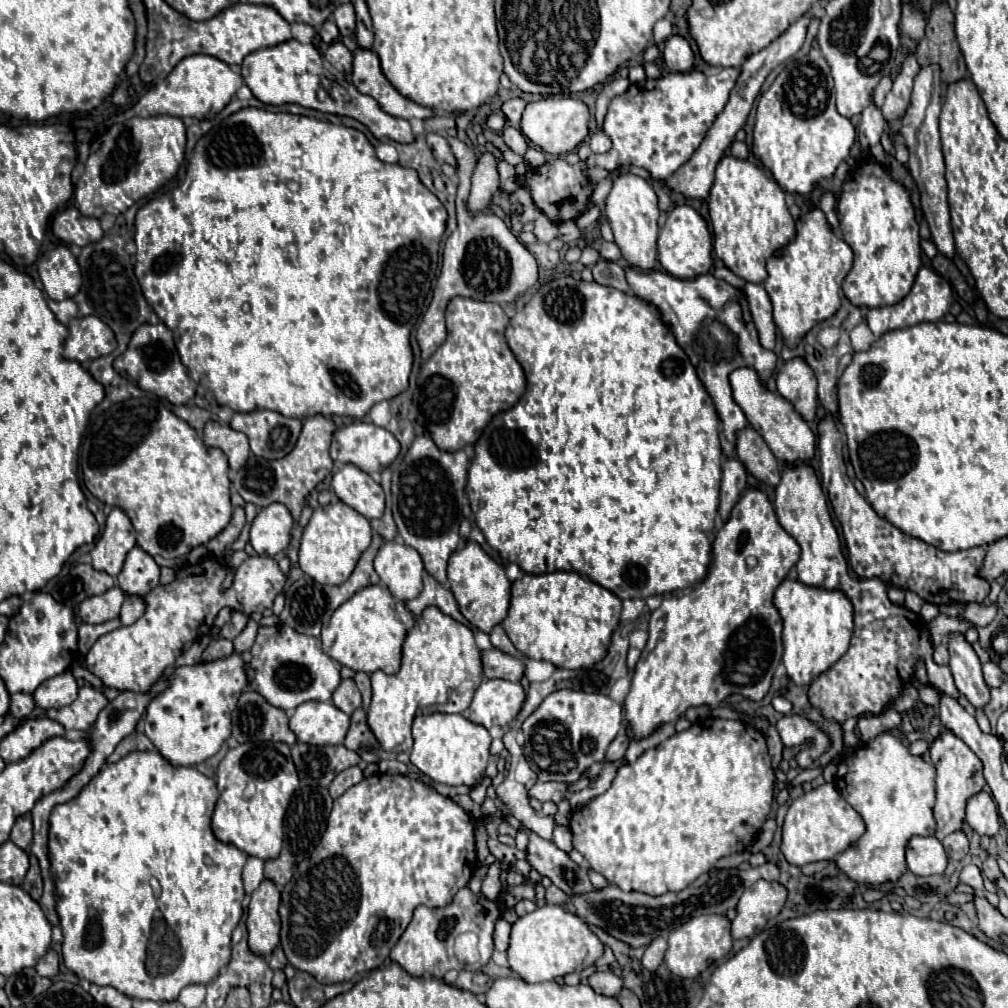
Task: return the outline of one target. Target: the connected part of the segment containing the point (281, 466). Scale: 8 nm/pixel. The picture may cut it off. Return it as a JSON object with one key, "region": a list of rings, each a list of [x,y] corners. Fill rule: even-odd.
{"region":[[[315,415],[315,417],[305,419],[303,431],[299,435],[299,441],[295,443],[293,451],[289,455],[285,455],[283,459],[275,459],[275,461],[251,455],[249,461],[245,463],[245,467],[241,467],[241,471],[237,471],[237,475],[233,479],[233,487],[237,489],[237,493],[247,503],[253,503],[257,509],[263,509],[263,507],[267,507],[271,503],[283,503],[283,505],[287,505],[289,511],[291,511],[291,515],[297,521],[299,515],[301,515],[305,497],[333,469],[333,461],[329,457],[329,443],[331,443],[333,431],[335,431],[333,421],[327,419],[327,417],[323,417],[323,415]]]}

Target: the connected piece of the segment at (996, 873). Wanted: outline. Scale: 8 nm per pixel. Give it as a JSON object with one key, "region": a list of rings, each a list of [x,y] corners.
{"region":[[[987,857],[987,859],[983,861],[981,873],[983,873],[983,877],[987,877],[987,879],[999,879],[999,877],[1001,877],[999,865],[997,865],[997,861],[995,861],[993,857]]]}

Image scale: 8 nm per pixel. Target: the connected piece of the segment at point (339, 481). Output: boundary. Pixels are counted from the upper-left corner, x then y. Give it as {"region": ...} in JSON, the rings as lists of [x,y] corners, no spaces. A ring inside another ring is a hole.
{"region":[[[351,463],[343,465],[333,475],[331,487],[343,503],[353,507],[357,513],[365,515],[367,519],[381,517],[385,511],[385,495],[381,485]]]}

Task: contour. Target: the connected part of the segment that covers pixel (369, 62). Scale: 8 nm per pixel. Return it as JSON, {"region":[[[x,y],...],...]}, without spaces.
{"region":[[[357,47],[353,51],[353,73],[351,73],[351,81],[357,87],[357,91],[361,91],[363,95],[373,97],[379,107],[393,115],[393,117],[401,117],[401,119],[427,119],[433,115],[431,109],[421,107],[417,103],[413,103],[411,99],[403,97],[383,75],[381,71],[381,63],[375,51],[371,49],[363,49]]]}

